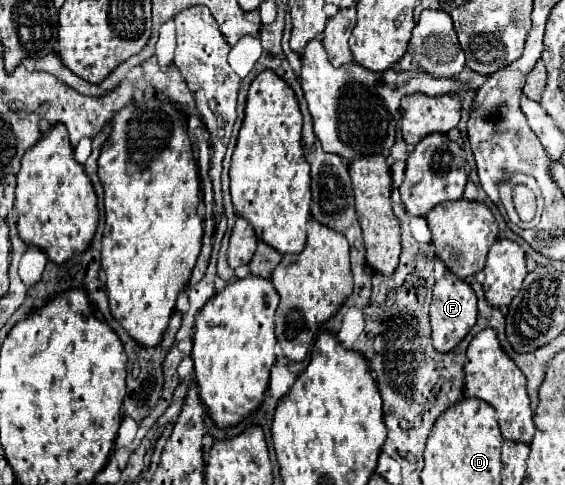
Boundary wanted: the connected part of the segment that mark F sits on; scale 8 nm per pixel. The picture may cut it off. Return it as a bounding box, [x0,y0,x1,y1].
[430,271,478,353]

